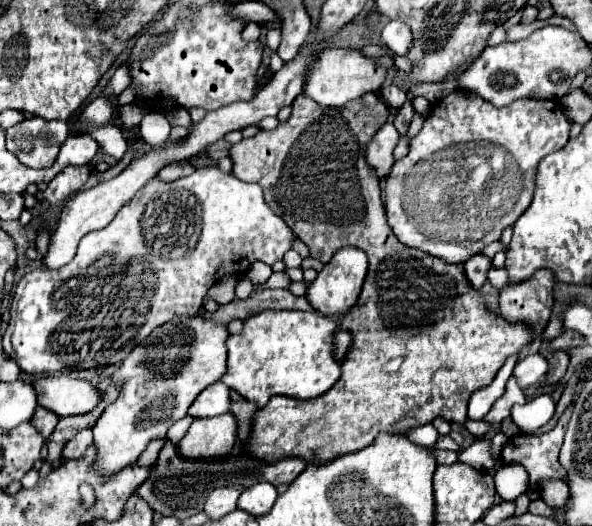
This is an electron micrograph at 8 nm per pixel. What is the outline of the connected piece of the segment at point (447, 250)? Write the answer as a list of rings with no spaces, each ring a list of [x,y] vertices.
[[[466,90],[448,94],[432,110],[422,130],[412,138],[408,156],[396,160],[386,178],[384,206],[388,224],[396,238],[410,248],[424,250],[446,262],[466,262],[486,244],[500,240],[502,230],[512,226],[530,206],[536,166],[546,154],[560,150],[568,142],[570,122],[554,100],[522,98],[506,108],[496,108],[476,92]]]

